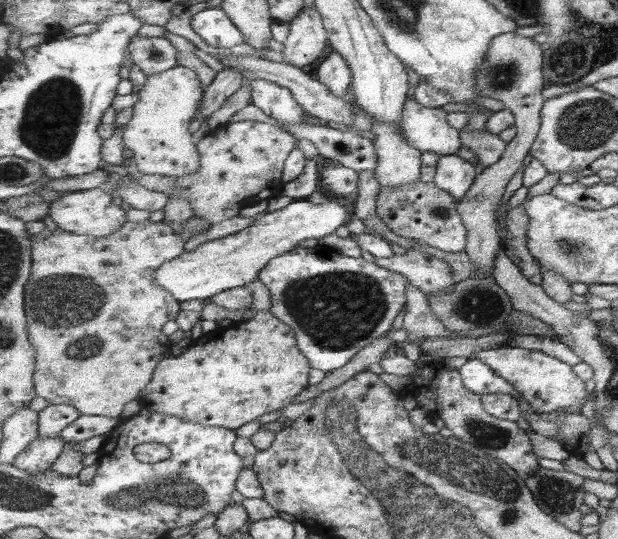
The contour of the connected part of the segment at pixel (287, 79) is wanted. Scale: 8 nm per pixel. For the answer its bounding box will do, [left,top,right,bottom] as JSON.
[219,54,355,127]

